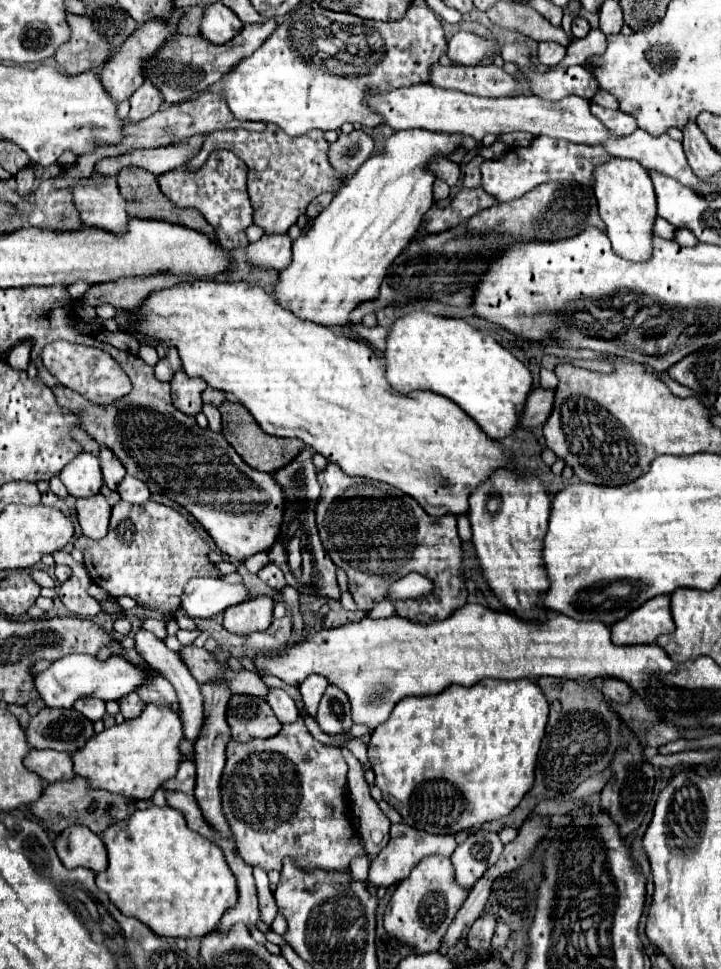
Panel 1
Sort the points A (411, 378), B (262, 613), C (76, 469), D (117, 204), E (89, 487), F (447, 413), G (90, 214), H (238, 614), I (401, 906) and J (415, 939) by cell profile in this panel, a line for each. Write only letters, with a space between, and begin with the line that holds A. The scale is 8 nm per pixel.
A
B H
C E
D G
F
I J

